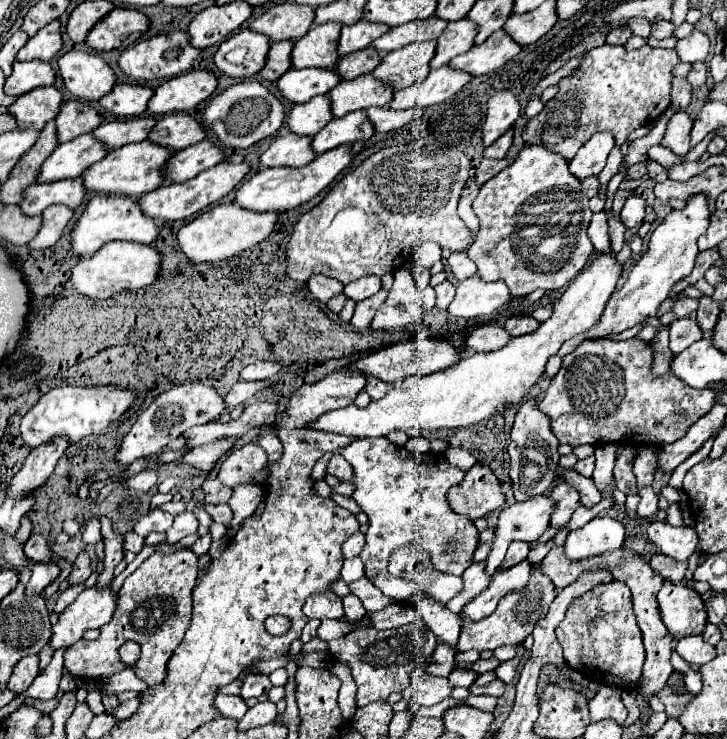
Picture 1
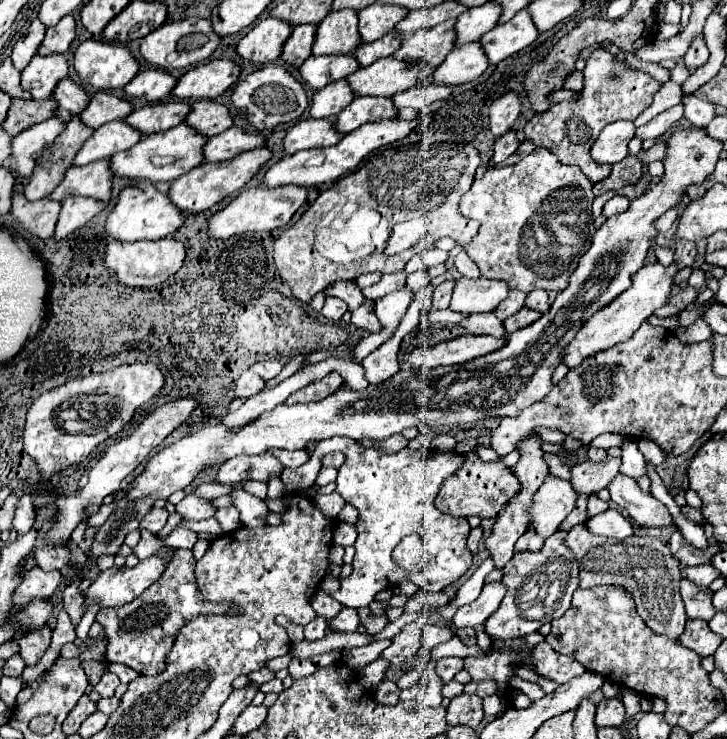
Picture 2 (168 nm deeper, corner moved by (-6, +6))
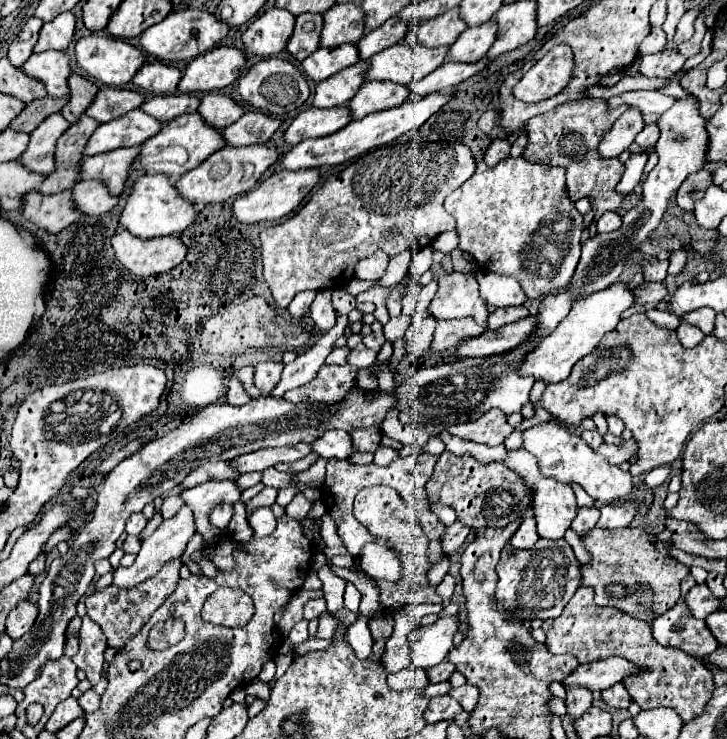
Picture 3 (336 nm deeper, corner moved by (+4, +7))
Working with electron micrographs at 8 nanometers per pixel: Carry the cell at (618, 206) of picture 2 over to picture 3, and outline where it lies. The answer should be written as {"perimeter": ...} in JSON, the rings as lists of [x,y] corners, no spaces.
{"perimeter":[[[606,211],[600,219],[598,219],[598,231],[600,233],[606,233],[606,231],[612,231],[612,229],[618,229],[620,227],[620,215],[616,211]]]}

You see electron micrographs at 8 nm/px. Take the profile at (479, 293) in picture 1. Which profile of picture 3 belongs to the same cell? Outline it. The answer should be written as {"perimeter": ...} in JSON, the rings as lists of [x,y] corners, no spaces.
{"perimeter":[[[450,273],[438,281],[438,293],[430,303],[430,313],[436,319],[458,319],[474,317],[476,323],[486,325],[490,315],[488,303],[480,297],[480,287],[474,277],[464,277],[462,273]]]}

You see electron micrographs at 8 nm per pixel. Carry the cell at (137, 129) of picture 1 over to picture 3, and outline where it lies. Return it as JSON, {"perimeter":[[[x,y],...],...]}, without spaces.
{"perimeter":[[[158,95],[158,97],[148,97],[140,105],[140,111],[152,115],[160,123],[168,123],[178,115],[196,113],[198,103],[200,99],[194,95]]]}

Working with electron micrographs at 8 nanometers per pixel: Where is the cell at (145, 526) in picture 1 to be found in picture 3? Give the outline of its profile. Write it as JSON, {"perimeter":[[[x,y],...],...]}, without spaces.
{"perimeter":[[[132,513],[130,519],[126,521],[126,533],[128,535],[140,535],[144,531],[146,523],[148,523],[148,519],[144,513]]]}

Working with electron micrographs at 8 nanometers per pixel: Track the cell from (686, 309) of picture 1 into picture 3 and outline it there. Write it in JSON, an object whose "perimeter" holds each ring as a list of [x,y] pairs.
{"perimeter":[[[642,283],[640,287],[634,289],[634,295],[636,295],[636,303],[632,305],[632,309],[628,309],[624,313],[624,317],[634,315],[634,313],[646,313],[646,311],[654,309],[660,301],[666,299],[668,291],[666,291],[664,283]]]}

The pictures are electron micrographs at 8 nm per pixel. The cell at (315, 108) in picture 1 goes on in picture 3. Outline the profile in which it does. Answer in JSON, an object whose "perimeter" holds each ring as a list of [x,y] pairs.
{"perimeter":[[[358,61],[356,65],[338,71],[330,79],[316,83],[312,105],[318,109],[330,109],[348,103],[364,83],[364,67],[366,61]]]}

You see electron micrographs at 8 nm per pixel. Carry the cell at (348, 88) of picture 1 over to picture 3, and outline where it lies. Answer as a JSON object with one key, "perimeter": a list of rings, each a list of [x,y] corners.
{"perimeter":[[[420,43],[406,47],[392,45],[368,59],[364,81],[392,81],[400,85],[414,83],[444,63],[448,47],[426,49]]]}

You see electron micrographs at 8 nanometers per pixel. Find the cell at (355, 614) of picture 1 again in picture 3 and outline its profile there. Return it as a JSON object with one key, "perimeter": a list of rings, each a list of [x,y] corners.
{"perimeter":[[[324,613],[320,615],[320,623],[318,623],[318,637],[320,639],[332,639],[336,635],[336,631],[340,629],[340,619],[336,619],[332,613]]]}

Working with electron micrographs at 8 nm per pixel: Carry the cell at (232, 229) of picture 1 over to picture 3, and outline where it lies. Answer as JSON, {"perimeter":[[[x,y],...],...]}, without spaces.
{"perimeter":[[[318,169],[276,171],[268,179],[264,179],[262,183],[258,183],[258,187],[254,187],[252,191],[236,197],[236,201],[232,205],[232,215],[240,223],[278,221],[278,219],[290,215],[302,203],[302,199],[312,191],[312,187],[316,185],[316,181],[318,181]]]}

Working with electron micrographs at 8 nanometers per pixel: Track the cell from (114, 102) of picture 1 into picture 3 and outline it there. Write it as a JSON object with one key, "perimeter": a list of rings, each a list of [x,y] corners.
{"perimeter":[[[144,63],[140,71],[134,75],[132,85],[144,93],[166,95],[176,91],[180,77],[182,73],[176,67],[164,63]]]}

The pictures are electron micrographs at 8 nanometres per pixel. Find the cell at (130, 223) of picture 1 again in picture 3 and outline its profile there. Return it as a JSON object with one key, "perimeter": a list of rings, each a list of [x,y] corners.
{"perimeter":[[[144,175],[132,183],[126,205],[118,215],[118,225],[136,235],[138,239],[180,235],[190,223],[194,223],[196,213],[196,207],[176,193],[176,189],[168,183],[166,175]]]}

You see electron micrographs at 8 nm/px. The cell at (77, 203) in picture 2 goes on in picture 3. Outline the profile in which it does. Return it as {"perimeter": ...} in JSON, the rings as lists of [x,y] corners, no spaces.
{"perimeter":[[[86,181],[72,187],[72,201],[82,215],[102,215],[118,203],[118,197],[108,195],[100,181]]]}

